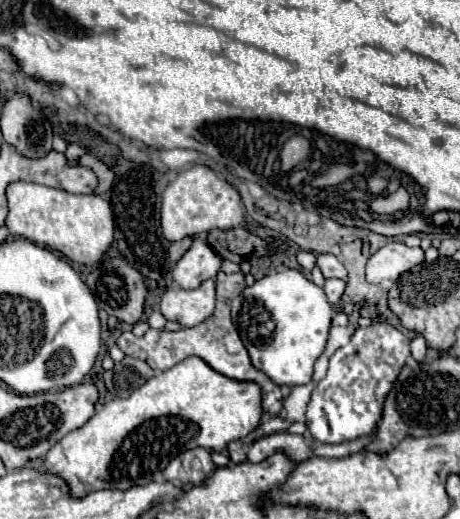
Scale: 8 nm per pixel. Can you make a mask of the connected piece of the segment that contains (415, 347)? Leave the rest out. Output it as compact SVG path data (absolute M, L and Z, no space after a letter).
M417 336L411 340L411 354L417 362L423 362L425 360L425 354L427 354L427 342L423 336Z

